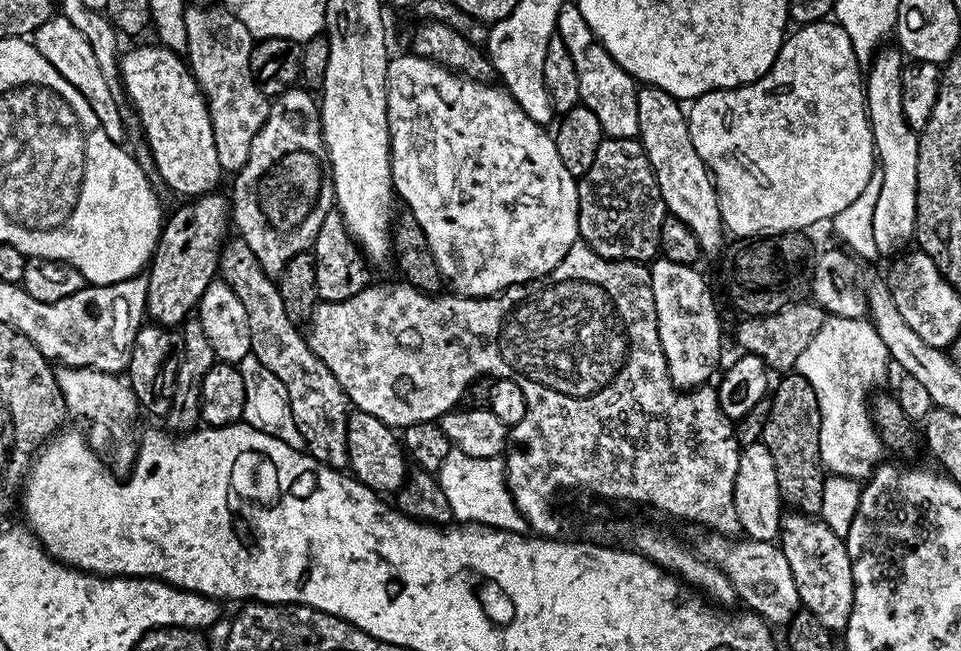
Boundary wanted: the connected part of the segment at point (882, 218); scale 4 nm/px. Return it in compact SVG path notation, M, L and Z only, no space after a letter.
M881 47L867 65L864 96L868 99L868 121L872 123L880 181L878 202L874 205L874 246L878 246L881 258L896 258L913 243L916 235L914 186L918 182L920 138L903 116L902 74L906 67L905 57L899 47L888 47Z

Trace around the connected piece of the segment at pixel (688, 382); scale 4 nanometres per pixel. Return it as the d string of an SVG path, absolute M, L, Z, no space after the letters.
M657 258L650 264L656 316L658 318L658 338L666 354L666 366L672 383L681 390L696 390L712 375L715 377L716 363L720 360L720 312L716 309L716 300L708 289L708 284L696 273L690 264L675 264L663 258Z

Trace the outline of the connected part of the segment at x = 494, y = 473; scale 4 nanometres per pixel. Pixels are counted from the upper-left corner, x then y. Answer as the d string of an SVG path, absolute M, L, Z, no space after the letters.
M452 448L436 473L453 517L461 523L484 524L508 532L525 533L529 527L516 506L507 484L507 465L501 457L472 458Z

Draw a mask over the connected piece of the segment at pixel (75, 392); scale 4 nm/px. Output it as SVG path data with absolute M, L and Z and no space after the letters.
M60 366L55 369L56 381L58 382L58 386L62 390L62 398L64 399L64 407L67 409L69 413L72 412L76 416L81 416L82 419L88 423L88 428L86 427L86 435L88 437L88 444L94 450L94 454L98 459L104 461L106 467L111 471L117 474L128 474L131 473L133 464L136 463L136 454L138 451L137 441L134 439L134 432L132 436L132 419L135 418L136 412L138 413L138 405L136 402L136 396L132 392L132 387L128 384L127 379L123 375L113 374L111 372L99 372L98 370L94 370L93 368L68 368L65 366Z

